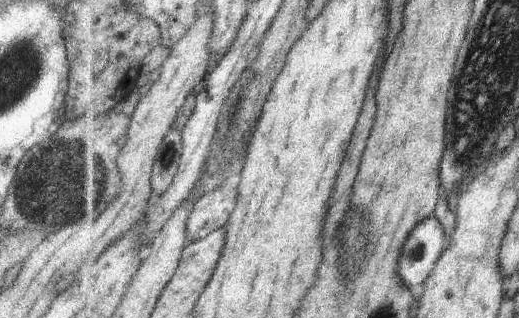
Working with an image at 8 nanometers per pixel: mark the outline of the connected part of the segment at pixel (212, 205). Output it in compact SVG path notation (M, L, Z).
M228 177L220 187L213 189L210 193L206 193L206 195L196 201L189 220L187 221L187 245L190 242L205 238L213 231L225 227L235 210L238 195L238 183L238 177Z

